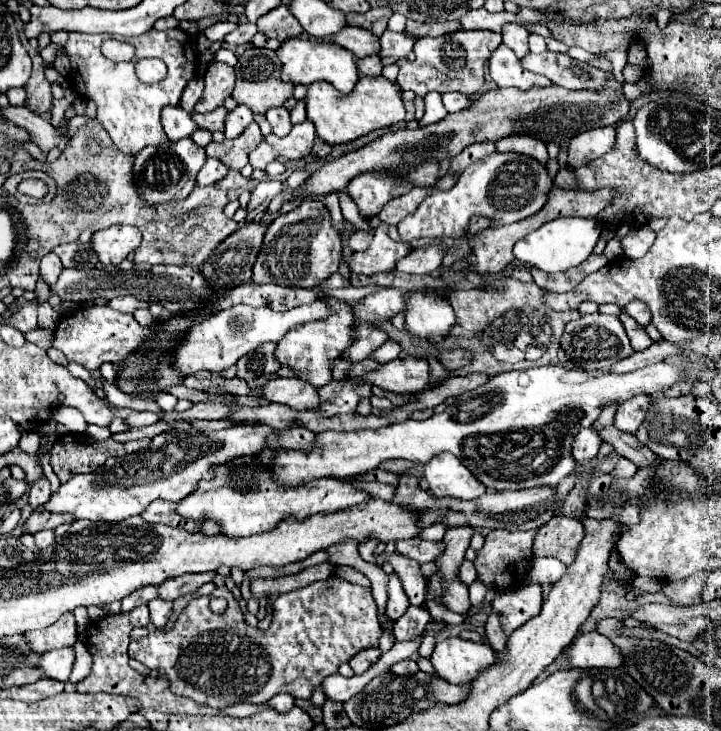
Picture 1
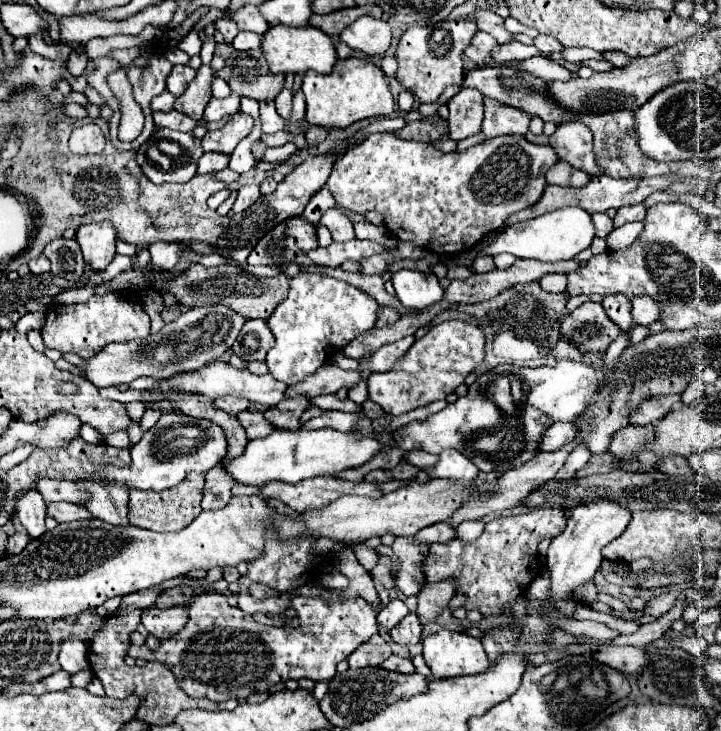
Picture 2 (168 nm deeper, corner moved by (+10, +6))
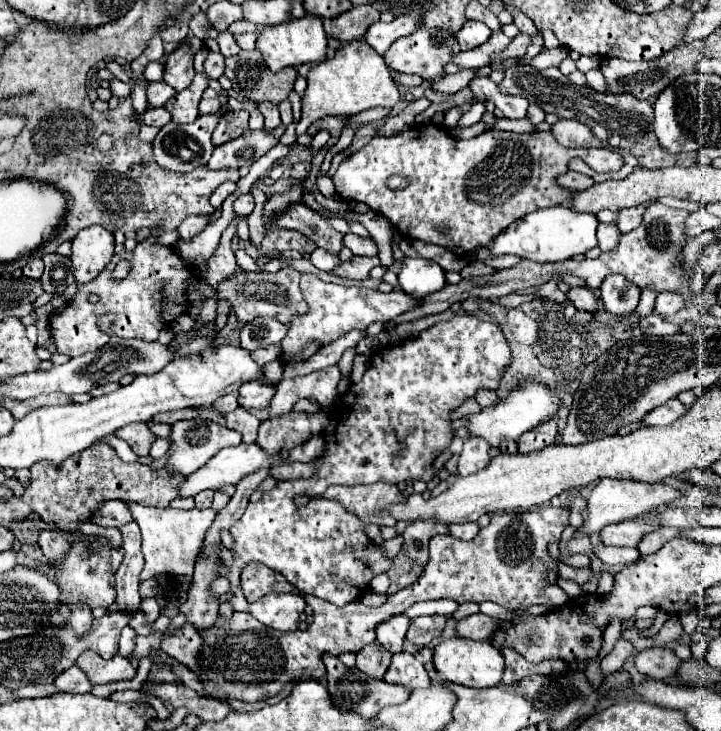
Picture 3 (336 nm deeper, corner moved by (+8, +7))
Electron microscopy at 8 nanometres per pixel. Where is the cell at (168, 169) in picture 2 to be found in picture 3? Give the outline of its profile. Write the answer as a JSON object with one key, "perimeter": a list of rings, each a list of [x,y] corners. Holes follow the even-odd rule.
{"perimeter":[[[222,105],[220,111],[216,113],[210,113],[210,115],[198,115],[198,119],[190,125],[178,125],[178,123],[168,123],[166,127],[160,129],[160,133],[156,135],[154,139],[154,155],[156,155],[156,161],[160,167],[168,167],[170,171],[180,171],[180,173],[186,173],[186,171],[194,171],[196,167],[200,165],[206,165],[212,151],[214,151],[214,145],[210,141],[210,135],[212,131],[216,129],[218,125],[218,119],[224,115],[224,111],[228,109],[228,105]]]}

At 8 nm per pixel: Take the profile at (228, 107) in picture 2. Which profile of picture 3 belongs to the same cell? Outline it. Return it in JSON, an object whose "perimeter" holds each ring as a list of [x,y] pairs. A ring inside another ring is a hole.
{"perimeter":[[[206,89],[204,95],[202,95],[202,101],[200,101],[200,113],[206,115],[206,113],[214,113],[220,109],[220,101],[218,101],[218,93],[214,89]]]}

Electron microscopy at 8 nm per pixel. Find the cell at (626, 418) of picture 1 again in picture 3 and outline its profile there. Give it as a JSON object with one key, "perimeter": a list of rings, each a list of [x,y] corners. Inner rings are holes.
{"perimeter":[[[670,399],[662,407],[656,407],[654,411],[650,411],[642,423],[644,425],[670,425],[684,413],[686,413],[686,407],[678,399]]]}

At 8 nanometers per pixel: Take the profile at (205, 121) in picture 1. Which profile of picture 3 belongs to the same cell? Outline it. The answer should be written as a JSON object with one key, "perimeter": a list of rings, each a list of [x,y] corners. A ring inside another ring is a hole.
{"perimeter":[[[148,107],[144,113],[134,113],[134,119],[142,125],[154,125],[154,127],[164,127],[170,123],[170,113],[164,107],[152,109]]]}

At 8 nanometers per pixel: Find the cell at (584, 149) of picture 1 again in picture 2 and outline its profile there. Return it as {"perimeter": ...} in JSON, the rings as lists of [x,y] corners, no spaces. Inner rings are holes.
{"perimeter":[[[582,122],[558,124],[556,132],[550,136],[550,146],[558,154],[558,158],[568,162],[570,166],[584,170],[590,176],[602,174],[600,168],[594,166],[592,132]]]}

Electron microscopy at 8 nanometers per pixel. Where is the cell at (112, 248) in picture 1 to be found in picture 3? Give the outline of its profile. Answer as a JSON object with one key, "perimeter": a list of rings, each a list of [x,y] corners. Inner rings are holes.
{"perimeter":[[[104,227],[82,229],[72,241],[72,267],[76,283],[88,283],[94,279],[114,255],[114,235]]]}

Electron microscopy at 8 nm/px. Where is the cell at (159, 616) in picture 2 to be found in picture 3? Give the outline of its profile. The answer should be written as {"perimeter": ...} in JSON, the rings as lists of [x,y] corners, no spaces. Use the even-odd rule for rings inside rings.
{"perimeter":[[[186,623],[172,637],[164,635],[160,649],[166,655],[170,655],[172,659],[176,659],[178,663],[186,665],[190,671],[194,671],[194,673],[200,671],[198,659],[200,659],[200,651],[202,651],[202,637],[190,627],[190,623]]]}

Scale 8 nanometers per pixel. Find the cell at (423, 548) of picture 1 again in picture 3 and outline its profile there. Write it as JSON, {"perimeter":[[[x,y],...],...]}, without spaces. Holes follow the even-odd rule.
{"perimeter":[[[460,523],[460,525],[450,525],[450,535],[458,539],[474,539],[480,531],[478,523]]]}

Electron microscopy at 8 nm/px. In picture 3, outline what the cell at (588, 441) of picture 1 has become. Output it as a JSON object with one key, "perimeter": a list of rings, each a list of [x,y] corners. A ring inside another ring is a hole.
{"perimeter":[[[550,419],[546,423],[540,423],[538,427],[534,427],[532,431],[526,431],[526,435],[522,435],[518,439],[518,453],[534,453],[534,451],[542,451],[544,447],[552,445],[556,437],[556,419]]]}

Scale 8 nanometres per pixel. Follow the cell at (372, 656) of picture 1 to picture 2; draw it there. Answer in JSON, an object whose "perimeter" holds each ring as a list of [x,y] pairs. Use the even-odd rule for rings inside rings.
{"perimeter":[[[380,634],[372,636],[372,640],[358,646],[350,656],[348,664],[350,668],[362,668],[362,666],[380,666],[388,656],[392,654],[390,646],[382,640]]]}

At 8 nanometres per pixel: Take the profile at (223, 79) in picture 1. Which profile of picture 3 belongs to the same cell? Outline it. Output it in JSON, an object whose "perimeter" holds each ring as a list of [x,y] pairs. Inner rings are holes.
{"perimeter":[[[196,73],[194,81],[180,93],[176,93],[174,97],[170,97],[166,101],[166,109],[172,115],[174,123],[194,123],[198,117],[198,103],[202,97],[202,91],[208,87],[206,83],[206,75],[204,73]]]}

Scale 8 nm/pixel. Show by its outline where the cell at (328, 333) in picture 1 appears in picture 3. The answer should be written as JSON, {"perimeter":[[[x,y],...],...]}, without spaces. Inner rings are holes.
{"perimeter":[[[302,275],[300,289],[308,303],[308,313],[302,317],[294,317],[294,321],[288,327],[288,335],[282,339],[282,355],[292,355],[292,357],[296,357],[308,341],[320,341],[322,345],[326,345],[346,335],[352,329],[366,331],[366,327],[374,321],[386,323],[420,305],[420,299],[404,293],[402,289],[380,293],[364,287],[344,287],[344,285],[324,283],[316,275]]]}

